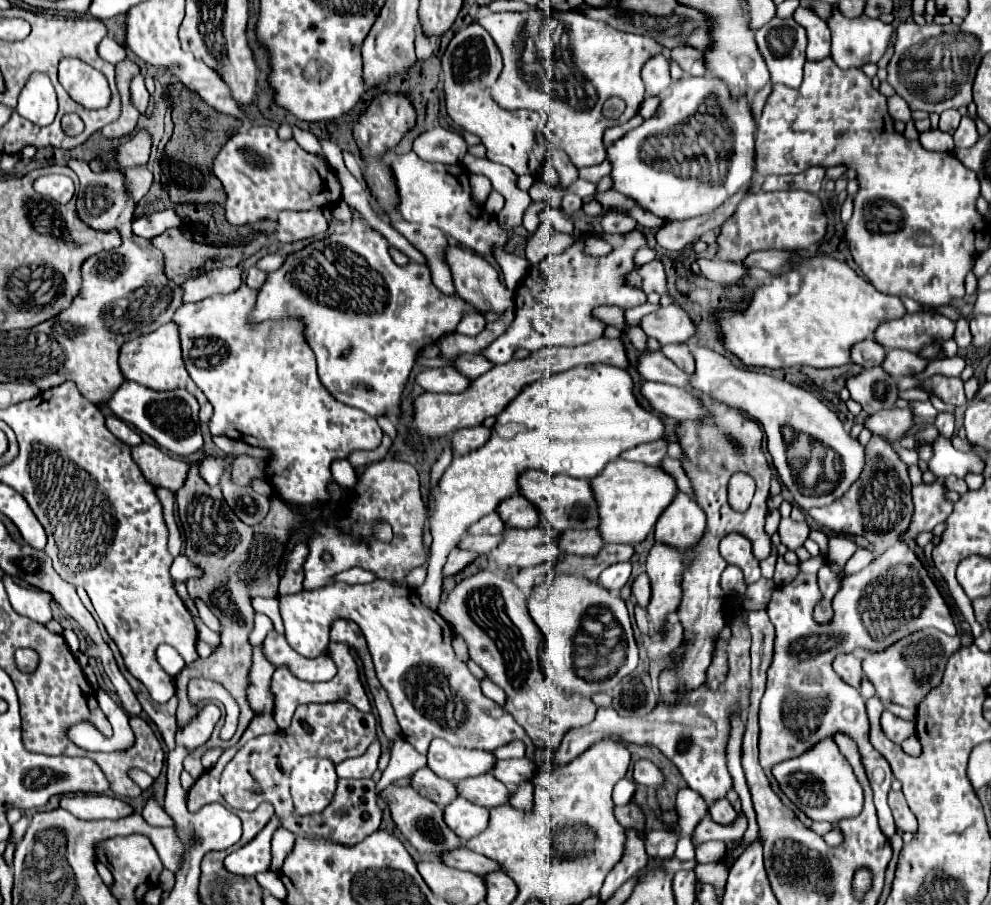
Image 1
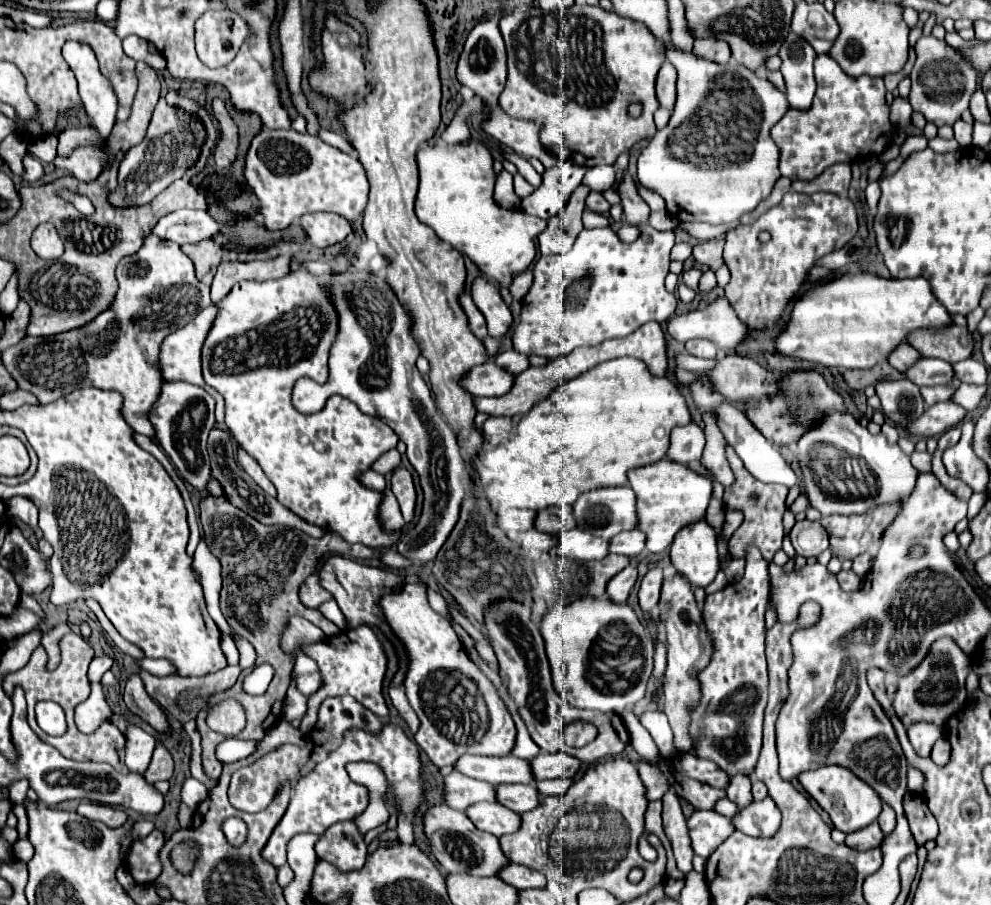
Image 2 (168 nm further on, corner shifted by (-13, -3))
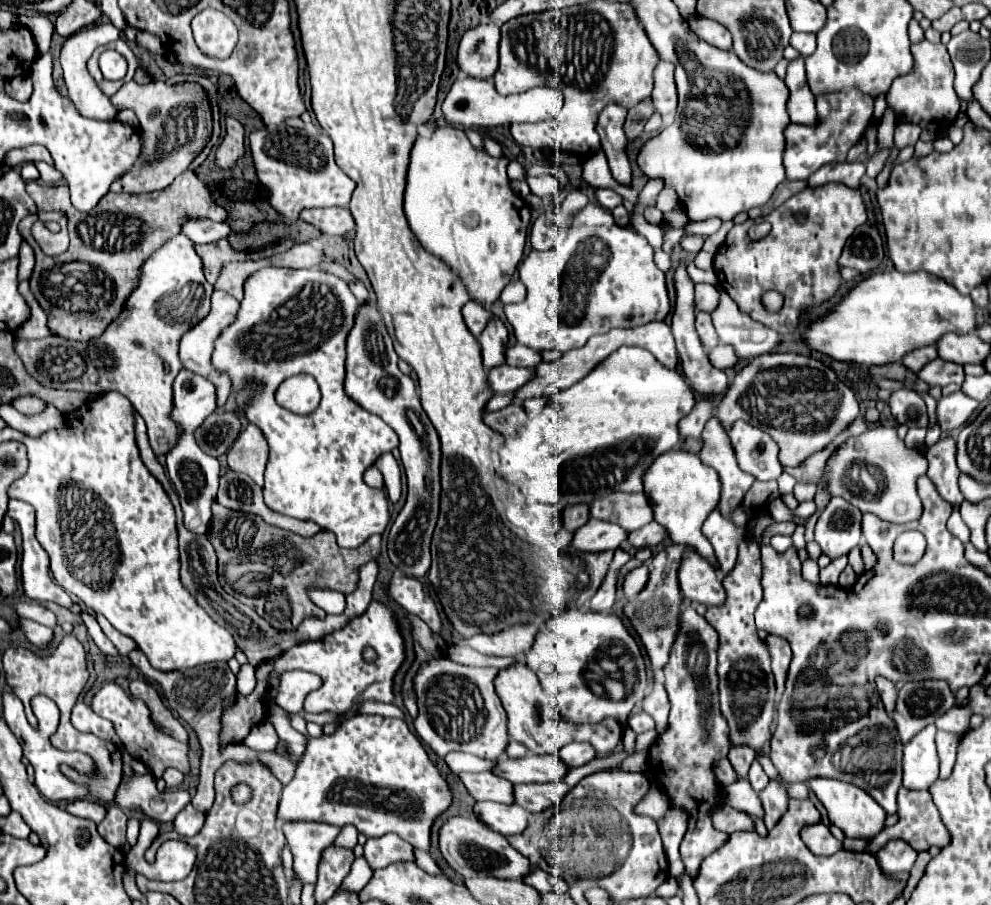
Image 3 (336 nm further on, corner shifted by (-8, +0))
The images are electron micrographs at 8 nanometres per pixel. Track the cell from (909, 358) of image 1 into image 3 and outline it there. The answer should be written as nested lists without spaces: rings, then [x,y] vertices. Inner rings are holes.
[[[935,358],[933,362],[929,362],[919,374],[917,374],[923,382],[927,382],[929,386],[947,386],[947,384],[963,384],[965,380],[965,372],[961,364],[953,364],[941,358]]]

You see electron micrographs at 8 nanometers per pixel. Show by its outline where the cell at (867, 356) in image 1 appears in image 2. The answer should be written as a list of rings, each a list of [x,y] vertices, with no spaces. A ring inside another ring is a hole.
[[[904,341],[902,345],[898,345],[898,349],[894,349],[894,353],[890,353],[888,363],[890,363],[894,369],[898,369],[898,371],[904,373],[918,357],[920,357],[920,353]]]

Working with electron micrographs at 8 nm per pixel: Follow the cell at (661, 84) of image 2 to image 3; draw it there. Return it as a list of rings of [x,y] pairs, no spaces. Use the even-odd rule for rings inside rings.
[[[661,60],[653,72],[654,87],[651,93],[655,110],[661,116],[675,114],[677,110],[677,88],[673,80],[675,66],[671,62]]]

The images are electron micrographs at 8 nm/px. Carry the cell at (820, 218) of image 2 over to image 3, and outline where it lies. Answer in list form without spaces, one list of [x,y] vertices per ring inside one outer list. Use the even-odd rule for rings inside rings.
[[[833,182],[795,194],[763,220],[773,226],[763,240],[749,240],[747,228],[751,222],[735,224],[725,244],[717,250],[713,268],[721,288],[737,302],[741,312],[779,334],[789,334],[799,328],[807,308],[829,300],[841,288],[839,256],[855,228],[867,222],[867,210],[859,190]],[[767,290],[777,290],[785,296],[779,312],[767,312],[761,304],[761,296]]]

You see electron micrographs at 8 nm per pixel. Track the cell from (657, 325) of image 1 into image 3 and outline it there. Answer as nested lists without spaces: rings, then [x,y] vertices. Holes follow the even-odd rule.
[[[721,290],[721,302],[711,312],[715,330],[723,344],[731,344],[739,358],[755,358],[777,350],[781,336],[761,322],[743,314],[729,294]]]

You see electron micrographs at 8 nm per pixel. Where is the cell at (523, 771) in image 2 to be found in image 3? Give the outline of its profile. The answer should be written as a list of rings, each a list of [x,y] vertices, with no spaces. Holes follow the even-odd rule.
[[[527,754],[519,760],[503,758],[497,762],[493,774],[507,778],[511,784],[523,784],[523,782],[561,782],[569,768],[557,754],[545,754],[535,756]]]

